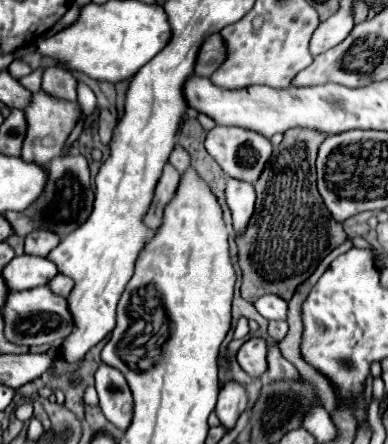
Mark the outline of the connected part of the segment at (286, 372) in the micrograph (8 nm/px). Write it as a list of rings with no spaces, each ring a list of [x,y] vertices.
[[[278,344],[268,348],[268,372],[266,372],[266,380],[300,380],[298,370],[280,354]]]

